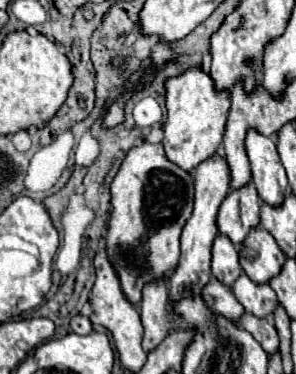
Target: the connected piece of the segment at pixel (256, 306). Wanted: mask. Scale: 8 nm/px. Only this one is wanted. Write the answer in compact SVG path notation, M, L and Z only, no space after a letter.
M242 274L234 282L232 292L238 298L238 302L244 306L244 310L254 314L256 318L272 318L278 306L276 292L268 284L266 288L258 288L258 284L254 284L246 274Z

